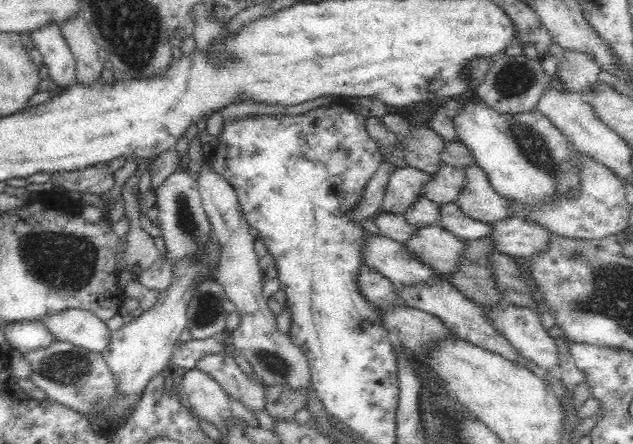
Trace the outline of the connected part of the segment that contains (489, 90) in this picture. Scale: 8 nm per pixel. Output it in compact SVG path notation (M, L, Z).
M523 54L498 55L491 65L491 72L487 75L485 82L474 91L479 104L495 110L497 114L525 114L535 109L539 97L553 82L554 80L541 68L539 57L529 59Z

